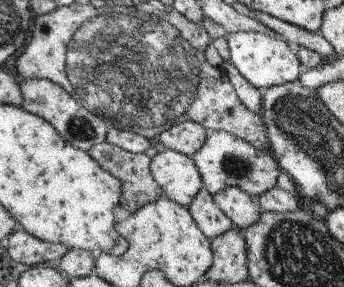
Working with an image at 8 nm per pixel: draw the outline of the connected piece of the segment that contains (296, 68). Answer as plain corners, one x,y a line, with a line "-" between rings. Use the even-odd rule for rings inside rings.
230,32
225,37
230,51
230,63
256,89
264,90
276,85
284,85
299,79
302,67
295,48
284,39
270,38
258,32

